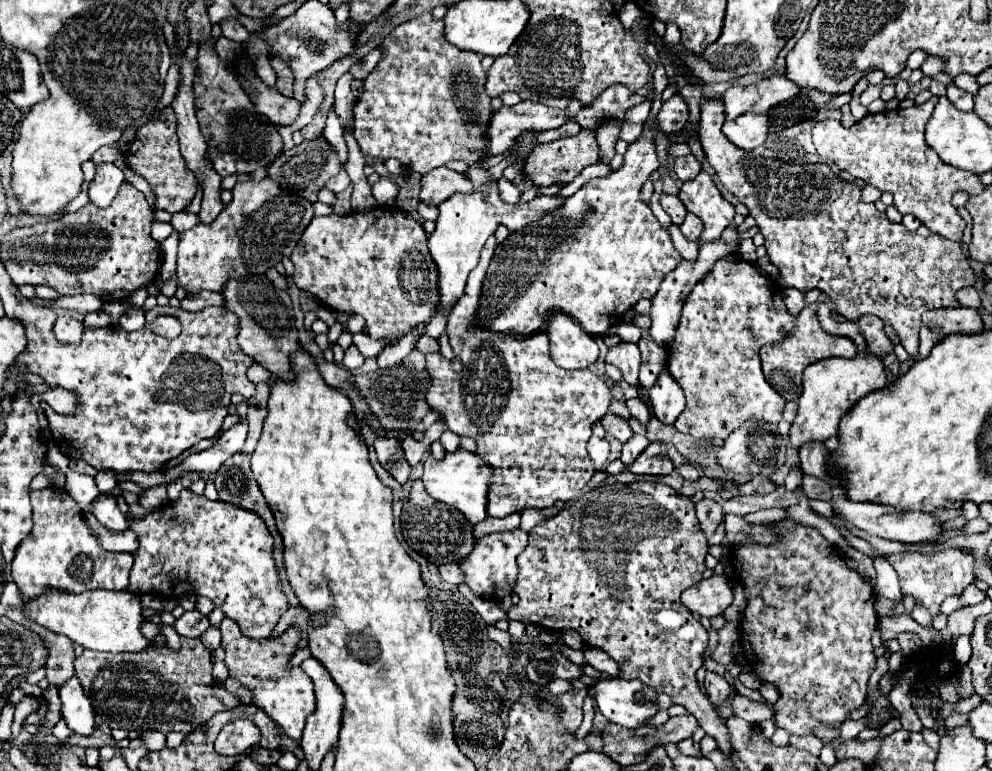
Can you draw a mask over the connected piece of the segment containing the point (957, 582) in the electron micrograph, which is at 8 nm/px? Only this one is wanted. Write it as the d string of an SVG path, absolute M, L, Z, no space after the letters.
M947 548L935 554L919 554L919 552L903 552L885 556L887 562L897 570L901 594L913 596L917 606L923 606L929 610L931 616L941 614L941 604L949 596L961 596L969 584L975 582L975 552L959 550L959 548Z

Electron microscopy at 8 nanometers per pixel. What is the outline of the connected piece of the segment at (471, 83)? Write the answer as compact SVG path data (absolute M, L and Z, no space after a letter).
M429 12L391 30L391 34L381 42L381 48L383 58L365 78L363 94L353 108L355 140L359 142L361 152L383 160L397 158L409 172L418 172L422 176L451 160L479 164L479 152L485 148L485 128L493 112L491 98L485 92L487 72L481 68L483 56L451 46L443 38L443 20L433 20Z

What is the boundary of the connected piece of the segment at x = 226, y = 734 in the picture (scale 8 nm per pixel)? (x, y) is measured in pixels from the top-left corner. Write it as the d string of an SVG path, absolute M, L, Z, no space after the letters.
M239 718L223 726L215 740L215 750L219 754L243 754L247 750L253 750L261 740L259 726L251 720Z

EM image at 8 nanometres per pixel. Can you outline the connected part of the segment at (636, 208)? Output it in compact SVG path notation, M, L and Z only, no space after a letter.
M645 128L643 136L628 145L623 168L607 178L589 180L555 212L545 212L535 224L511 232L497 244L479 300L481 324L529 336L545 326L549 312L557 310L575 318L589 334L603 336L639 300L653 298L663 276L681 262L669 232L639 198L643 182L657 168L655 134Z

